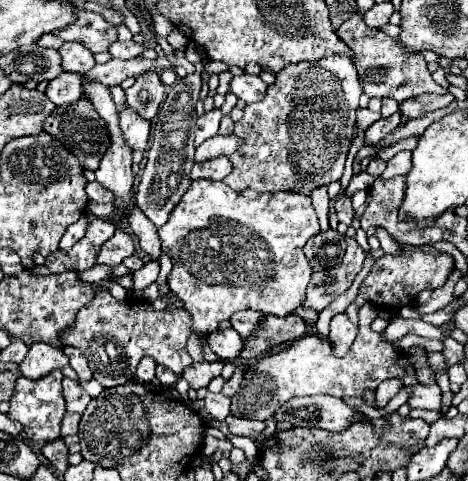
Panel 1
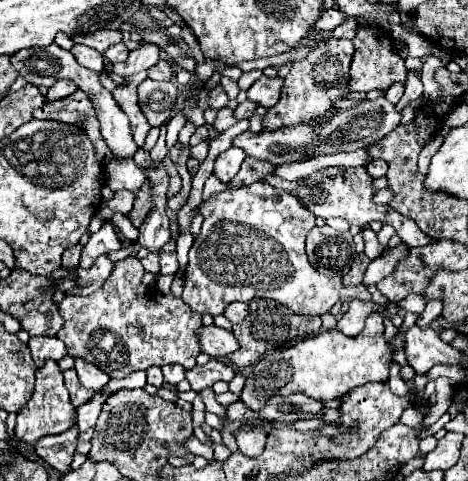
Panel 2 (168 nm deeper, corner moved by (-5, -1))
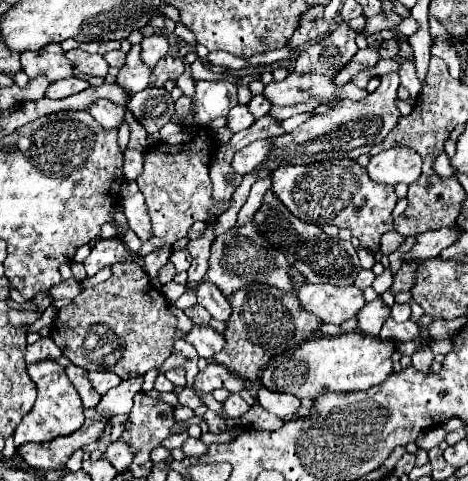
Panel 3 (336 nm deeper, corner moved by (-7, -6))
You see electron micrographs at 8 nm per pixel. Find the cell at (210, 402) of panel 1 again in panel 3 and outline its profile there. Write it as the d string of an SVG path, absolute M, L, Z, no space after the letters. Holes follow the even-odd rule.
M183 388L183 390L179 390L179 392L175 392L175 396L177 396L177 400L179 400L179 404L181 406L189 406L189 408L197 408L197 406L201 406L203 402L201 402L201 398L191 390L191 388Z

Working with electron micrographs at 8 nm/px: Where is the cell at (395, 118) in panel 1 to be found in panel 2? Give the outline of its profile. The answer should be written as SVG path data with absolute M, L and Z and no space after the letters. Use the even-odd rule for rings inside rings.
M409 71L409 77L407 77L407 83L405 83L405 93L401 97L401 101L395 105L397 107L397 113L401 113L411 101L419 99L423 95L423 83L419 79L419 73L415 71Z

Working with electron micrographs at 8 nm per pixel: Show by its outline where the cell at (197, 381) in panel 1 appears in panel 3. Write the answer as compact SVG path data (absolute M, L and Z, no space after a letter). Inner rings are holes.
M209 362L209 366L195 376L195 390L213 392L217 388L227 388L229 392L241 392L245 388L245 384L243 384L243 380L239 380L235 374L231 374L221 364Z

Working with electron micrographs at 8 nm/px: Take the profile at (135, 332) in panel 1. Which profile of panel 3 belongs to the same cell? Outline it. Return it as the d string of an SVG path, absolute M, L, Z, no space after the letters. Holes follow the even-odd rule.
M121 262L111 266L111 270L113 274L109 280L83 290L69 306L59 308L51 338L75 366L87 372L109 370L129 380L159 368L171 356L175 330L181 328L187 332L193 322L153 288L141 264Z

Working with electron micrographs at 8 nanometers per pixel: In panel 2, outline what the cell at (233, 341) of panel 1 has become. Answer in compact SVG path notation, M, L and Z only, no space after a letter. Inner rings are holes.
M217 325L203 327L199 333L199 341L201 341L201 351L211 355L213 359L223 359L239 349L239 341L235 339L235 335L227 329L219 329Z

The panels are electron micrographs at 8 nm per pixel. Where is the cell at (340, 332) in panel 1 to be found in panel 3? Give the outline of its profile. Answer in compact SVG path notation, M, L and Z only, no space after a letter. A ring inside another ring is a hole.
M381 296L377 300L373 300L373 302L367 302L361 308L359 316L357 316L359 318L359 330L363 334L377 336L379 330L381 330L381 326L383 326L383 322L389 318L389 312L391 312L391 308L383 302Z

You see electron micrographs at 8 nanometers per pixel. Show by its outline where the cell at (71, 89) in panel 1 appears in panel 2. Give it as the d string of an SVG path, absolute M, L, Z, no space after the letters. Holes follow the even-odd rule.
M61 79L61 81L57 81L57 83L53 83L53 85L49 87L49 91L47 91L47 99L49 99L49 101L57 101L57 99L63 99L63 97L73 95L75 91L77 91L77 85L75 85L73 81L65 81L65 79Z

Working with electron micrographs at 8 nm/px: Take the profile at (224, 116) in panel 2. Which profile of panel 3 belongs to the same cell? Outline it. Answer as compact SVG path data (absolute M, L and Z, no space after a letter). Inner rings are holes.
M237 104L227 116L227 128L231 128L233 132L241 132L249 128L253 122L255 122L255 116L249 112L245 104Z

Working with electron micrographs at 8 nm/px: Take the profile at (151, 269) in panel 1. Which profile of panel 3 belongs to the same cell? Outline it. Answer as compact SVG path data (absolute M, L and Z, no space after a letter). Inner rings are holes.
M177 250L171 254L171 262L175 264L177 272L185 272L191 266L191 254L187 250Z

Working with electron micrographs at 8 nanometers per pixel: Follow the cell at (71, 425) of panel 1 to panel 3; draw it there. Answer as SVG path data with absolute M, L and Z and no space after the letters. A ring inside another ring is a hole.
M133 378L133 380L123 380L117 388L109 390L97 408L84 410L85 418L97 418L97 414L129 414L133 408L133 396L141 390L143 378Z

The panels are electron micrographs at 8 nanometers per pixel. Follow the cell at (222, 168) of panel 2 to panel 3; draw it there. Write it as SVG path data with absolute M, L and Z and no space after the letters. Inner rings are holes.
M255 140L255 142L247 144L245 148L237 150L235 158L233 158L235 172L237 174L249 174L255 166L259 166L267 158L271 148L273 148L271 140Z

